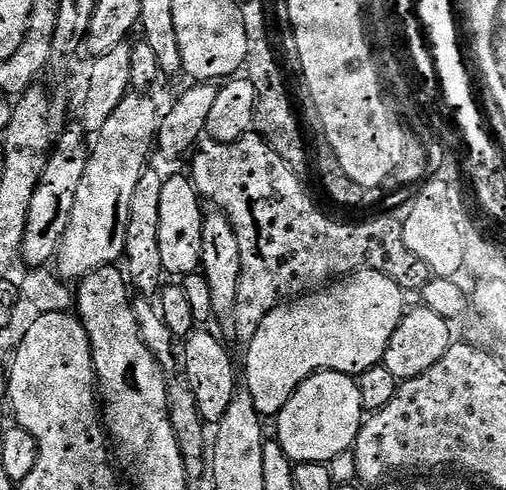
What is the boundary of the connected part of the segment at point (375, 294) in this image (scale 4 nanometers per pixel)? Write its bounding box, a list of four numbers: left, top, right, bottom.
[241,270,405,418]

